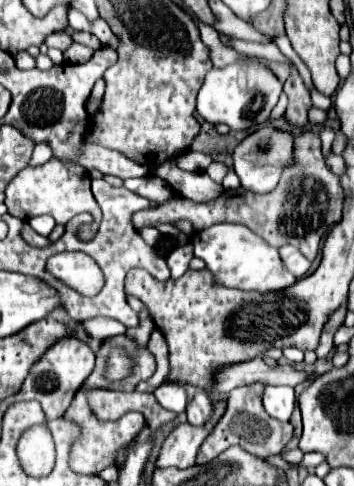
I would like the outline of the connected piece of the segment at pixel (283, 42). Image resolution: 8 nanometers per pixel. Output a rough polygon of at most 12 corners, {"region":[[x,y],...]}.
{"region":[[286,33],[275,39],[279,50],[300,73],[306,87],[314,87],[311,74],[294,52]]}

